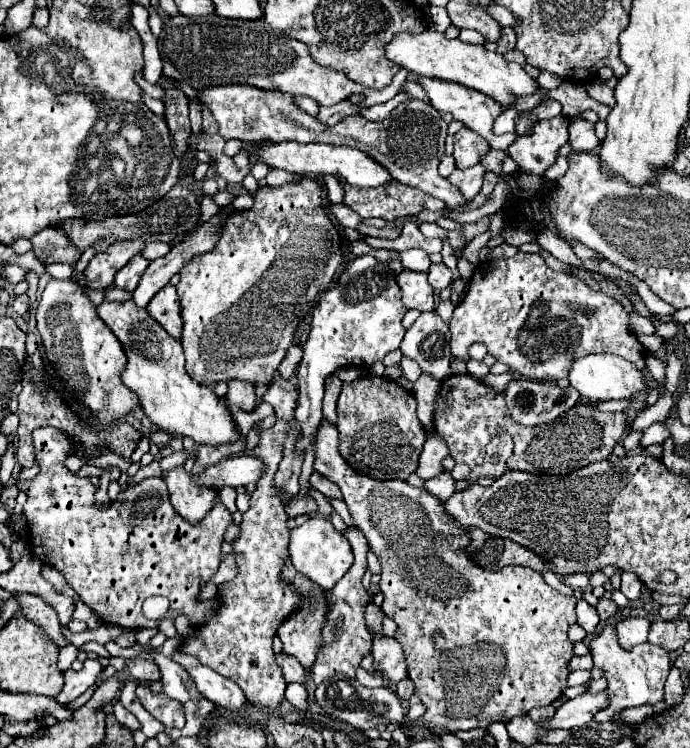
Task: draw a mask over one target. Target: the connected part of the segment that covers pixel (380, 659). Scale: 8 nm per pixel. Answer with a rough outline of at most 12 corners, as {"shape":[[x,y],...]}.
{"shape":[[372,636],[372,658],[390,682],[406,678],[402,648]]}

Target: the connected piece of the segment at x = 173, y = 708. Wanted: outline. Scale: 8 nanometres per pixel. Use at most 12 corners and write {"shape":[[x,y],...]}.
{"shape":[[138,684],[142,706],[166,728],[184,726],[184,706]]}

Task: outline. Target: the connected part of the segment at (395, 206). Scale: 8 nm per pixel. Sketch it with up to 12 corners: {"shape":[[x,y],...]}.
{"shape":[[398,180],[374,190],[344,186],[362,218],[398,220],[440,210],[442,200]]}

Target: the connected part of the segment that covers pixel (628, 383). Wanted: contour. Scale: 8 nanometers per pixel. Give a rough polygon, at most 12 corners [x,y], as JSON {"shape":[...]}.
{"shape":[[614,354],[572,362],[570,386],[590,402],[646,390],[644,374]]}

